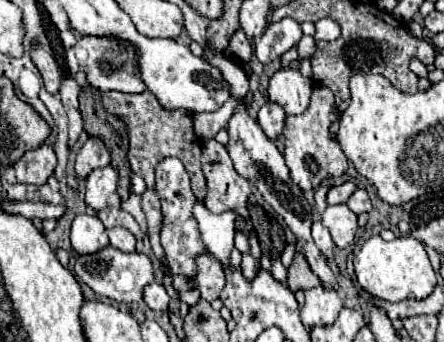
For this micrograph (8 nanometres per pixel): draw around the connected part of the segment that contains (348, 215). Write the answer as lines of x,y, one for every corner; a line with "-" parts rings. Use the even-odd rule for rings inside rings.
346,204
328,206
322,214
322,224
328,228
338,248
346,248
354,240
356,230
358,230
356,214

